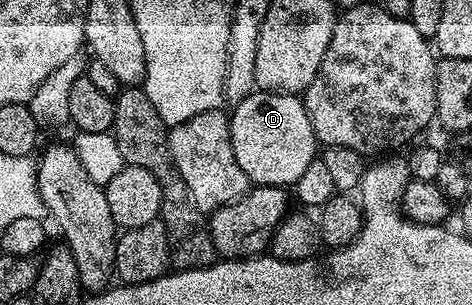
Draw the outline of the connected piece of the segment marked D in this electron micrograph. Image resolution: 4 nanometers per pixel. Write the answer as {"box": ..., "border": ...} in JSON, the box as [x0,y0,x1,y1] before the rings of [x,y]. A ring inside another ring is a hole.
{"box":[229,90,319,189],"border":[[[254,90],[246,95],[243,101],[239,101],[236,107],[232,108],[229,115],[229,128],[231,129],[231,149],[235,153],[235,161],[239,161],[239,169],[243,169],[243,173],[247,173],[249,182],[253,185],[280,187],[282,189],[288,188],[288,183],[289,186],[295,185],[299,181],[299,177],[303,177],[303,172],[307,169],[307,165],[311,165],[311,161],[318,158],[319,155],[319,144],[315,133],[311,129],[311,121],[307,117],[307,109],[304,102],[297,95],[281,95],[278,91]]]}

